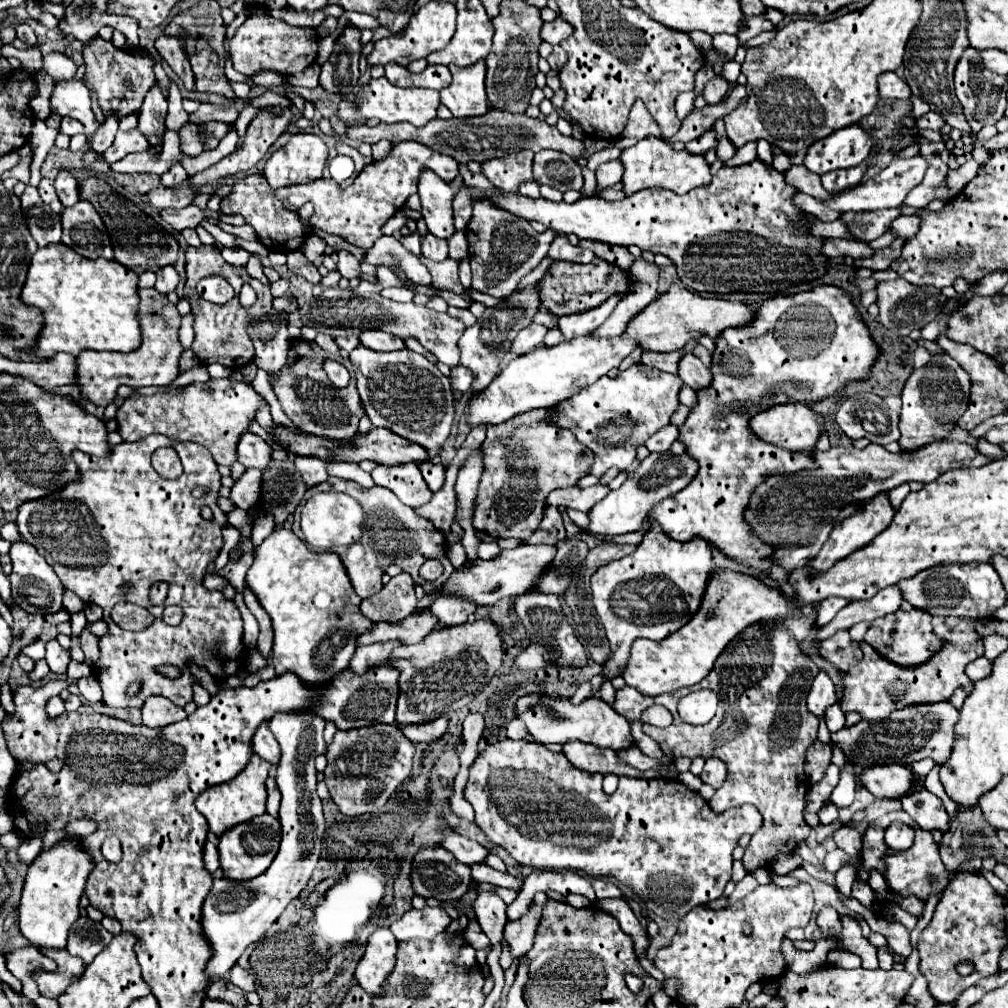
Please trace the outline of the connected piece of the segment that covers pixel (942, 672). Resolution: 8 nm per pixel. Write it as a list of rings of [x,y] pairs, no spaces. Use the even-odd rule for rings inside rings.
[[[943,623],[933,627],[933,633],[943,639],[943,647],[929,657],[925,663],[919,665],[897,665],[861,641],[863,659],[849,669],[845,677],[845,695],[841,701],[841,709],[845,713],[859,713],[865,721],[871,721],[875,713],[881,713],[881,699],[895,701],[895,709],[907,707],[909,701],[923,701],[923,703],[939,703],[947,701],[957,687],[965,687],[971,693],[971,679],[965,675],[967,663],[975,661],[975,657],[983,655],[983,641],[973,627],[969,629],[949,629]]]

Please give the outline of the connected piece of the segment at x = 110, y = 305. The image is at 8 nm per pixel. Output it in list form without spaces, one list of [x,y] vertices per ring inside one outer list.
[[[51,243],[49,247],[37,249],[31,259],[27,281],[21,291],[21,301],[25,305],[37,307],[43,311],[43,329],[39,333],[35,353],[37,357],[51,357],[57,351],[79,355],[81,349],[95,349],[95,351],[133,351],[141,343],[139,321],[135,319],[137,311],[137,275],[125,269],[117,261],[109,259],[85,259],[75,253],[65,243]]]

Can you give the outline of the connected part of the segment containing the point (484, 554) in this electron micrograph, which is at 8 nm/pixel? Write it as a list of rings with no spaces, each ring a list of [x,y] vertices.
[[[481,541],[481,543],[479,543],[479,557],[481,557],[481,559],[493,559],[493,557],[497,557],[499,553],[501,553],[501,549],[499,549],[497,541],[489,541],[489,543]]]

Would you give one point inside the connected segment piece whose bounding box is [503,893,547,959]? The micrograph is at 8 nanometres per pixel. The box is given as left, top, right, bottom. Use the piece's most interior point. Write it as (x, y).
(521, 933)

